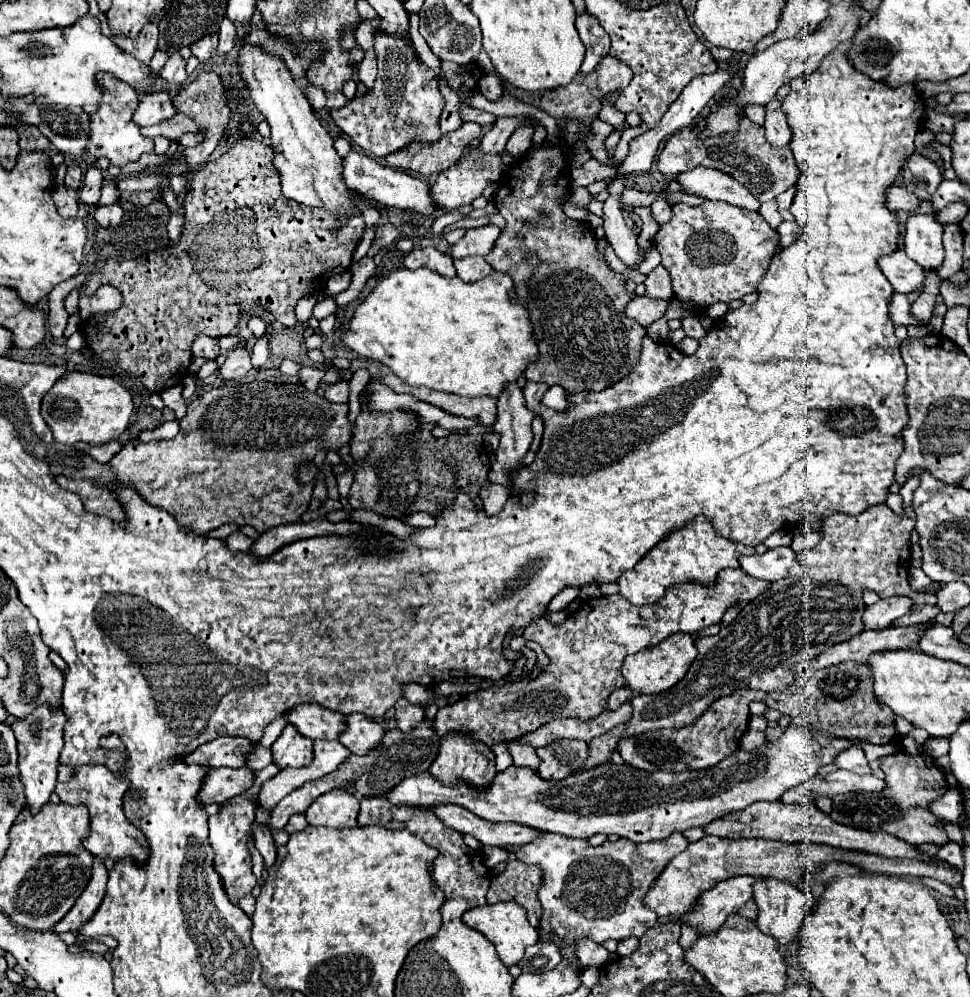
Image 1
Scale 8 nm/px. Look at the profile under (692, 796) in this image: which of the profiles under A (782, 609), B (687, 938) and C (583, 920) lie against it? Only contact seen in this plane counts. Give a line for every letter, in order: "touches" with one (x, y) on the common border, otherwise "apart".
A: touches (592, 768)
B: apart
C: touches (652, 840)

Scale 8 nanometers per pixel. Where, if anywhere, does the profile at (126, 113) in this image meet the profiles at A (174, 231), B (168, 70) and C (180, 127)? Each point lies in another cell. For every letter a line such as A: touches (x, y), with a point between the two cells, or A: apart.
A: apart
B: apart
C: touches (145, 135)

